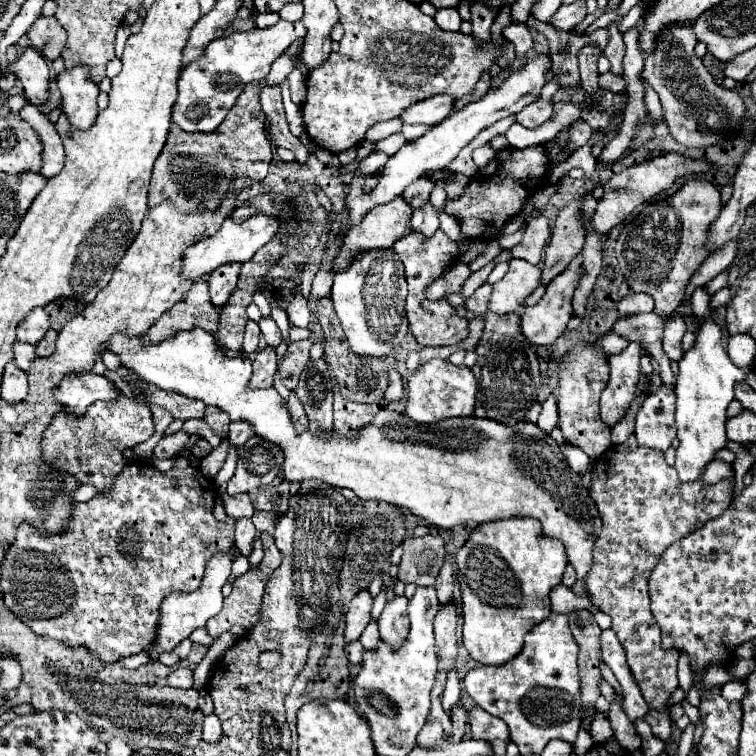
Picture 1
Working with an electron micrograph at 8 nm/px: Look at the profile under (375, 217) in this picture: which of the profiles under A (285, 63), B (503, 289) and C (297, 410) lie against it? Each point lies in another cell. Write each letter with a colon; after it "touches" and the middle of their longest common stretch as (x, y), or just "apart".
A: apart
B: apart
C: apart

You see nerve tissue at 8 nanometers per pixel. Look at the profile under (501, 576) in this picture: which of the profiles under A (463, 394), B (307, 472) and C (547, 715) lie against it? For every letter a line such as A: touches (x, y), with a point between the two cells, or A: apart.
A: apart
B: touches (541, 530)
C: touches (522, 644)

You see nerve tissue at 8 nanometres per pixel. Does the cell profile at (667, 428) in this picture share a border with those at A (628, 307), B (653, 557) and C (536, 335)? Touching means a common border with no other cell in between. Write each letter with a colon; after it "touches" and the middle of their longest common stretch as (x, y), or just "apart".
A: apart
B: touches (649, 447)
C: apart

